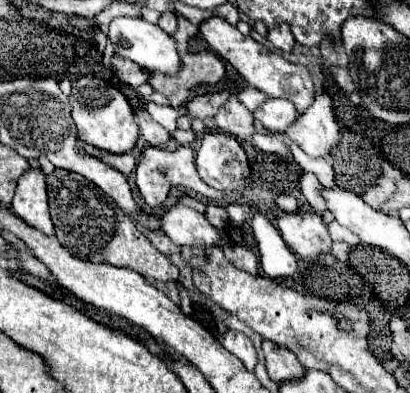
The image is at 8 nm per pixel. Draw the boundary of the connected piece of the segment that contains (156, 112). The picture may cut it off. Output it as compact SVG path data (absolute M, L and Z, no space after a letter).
M151 101L146 103L146 110L149 112L149 114L151 114L152 117L160 120L160 123L169 133L177 130L177 118L181 114L186 114L186 112L188 112L186 106L175 109L172 106L162 106Z

